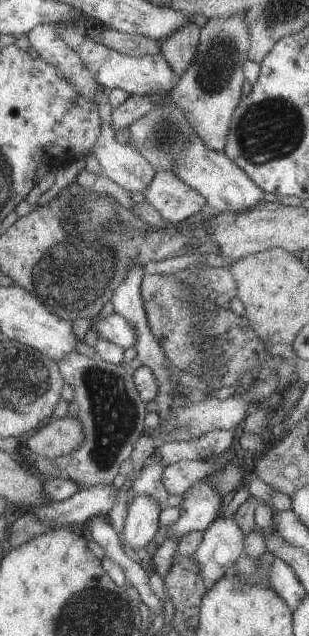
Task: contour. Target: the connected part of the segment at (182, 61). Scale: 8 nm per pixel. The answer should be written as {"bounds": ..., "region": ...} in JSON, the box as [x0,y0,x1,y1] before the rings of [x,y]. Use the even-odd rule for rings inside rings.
{"bounds":[160,19,200,78],"region":[[[190,19],[160,41],[161,56],[177,78],[183,78],[199,40],[200,28]]]}

